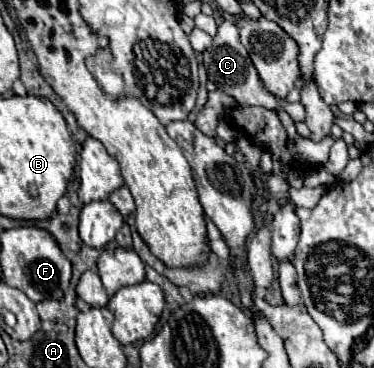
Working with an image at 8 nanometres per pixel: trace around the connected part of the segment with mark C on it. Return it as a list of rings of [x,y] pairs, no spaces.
[[[225,19],[223,25],[217,29],[217,35],[213,37],[213,45],[203,53],[205,57],[205,69],[207,69],[207,77],[209,81],[213,81],[223,93],[235,97],[235,101],[239,101],[239,105],[243,107],[251,107],[251,105],[259,105],[263,109],[285,109],[293,121],[305,120],[305,109],[301,103],[287,103],[287,101],[279,101],[277,97],[269,95],[263,89],[263,83],[257,77],[257,71],[247,55],[247,49],[243,47],[243,43],[239,41],[239,29],[233,21]]]

